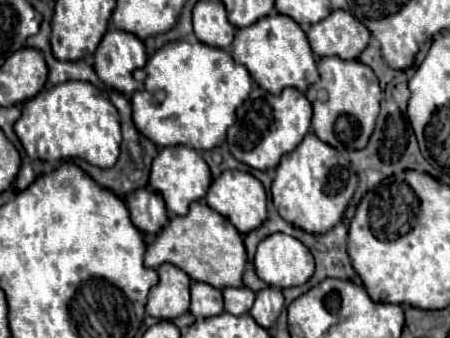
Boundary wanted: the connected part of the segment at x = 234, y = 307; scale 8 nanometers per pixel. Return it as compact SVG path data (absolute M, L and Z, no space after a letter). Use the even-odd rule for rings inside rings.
M227 287L223 291L223 299L225 299L225 311L231 315L245 315L249 313L249 309L253 307L255 301L255 293L247 287Z

